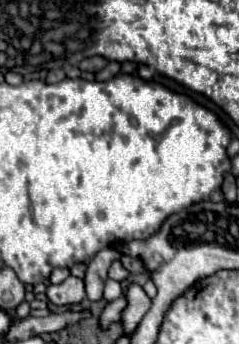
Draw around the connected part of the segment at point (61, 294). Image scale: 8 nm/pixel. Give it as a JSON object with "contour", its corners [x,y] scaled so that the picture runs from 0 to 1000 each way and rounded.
{"contour":[[[285,802],[259,826],[243,831],[201,831],[192,860],[218,884],[234,890],[285,890],[285,884],[326,884],[360,849],[351,849],[351,814],[318,808],[318,802]]]}

